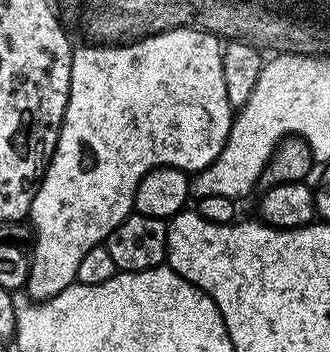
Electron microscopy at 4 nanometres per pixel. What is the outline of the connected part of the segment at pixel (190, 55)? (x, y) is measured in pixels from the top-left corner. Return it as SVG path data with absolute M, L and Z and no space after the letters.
M192 28L181 30L169 30L156 36L147 36L143 40L132 40L122 44L105 44L102 42L87 42L84 48L76 47L71 53L73 58L73 70L71 71L71 89L69 90L69 102L65 110L65 118L61 126L59 141L55 147L55 153L51 159L51 165L47 167L47 173L43 175L43 181L39 183L37 194L31 203L29 221L35 227L35 252L30 253L29 267L27 269L27 282L25 291L32 301L42 302L52 300L61 290L65 290L76 283L75 275L81 258L93 250L93 246L104 243L107 236L135 207L135 195L141 178L154 168L179 168L188 174L194 174L205 170L221 154L221 150L227 144L229 130L233 119L233 109L229 98L225 94L225 74L221 70L224 45L218 36L208 32L198 32Z

